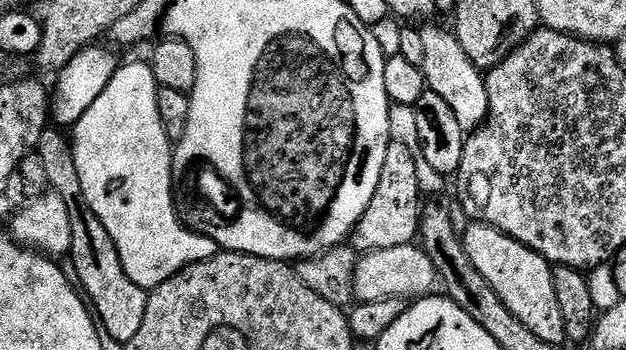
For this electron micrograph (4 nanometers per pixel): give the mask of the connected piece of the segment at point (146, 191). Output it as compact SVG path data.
M149 65L130 66L127 70L126 67L120 68L104 92L100 92L98 102L92 104L72 128L76 172L80 172L84 200L88 200L88 208L96 212L100 224L108 228L108 236L112 236L112 244L116 244L116 252L120 256L120 264L124 264L128 280L147 292L176 276L176 272L184 267L208 260L220 250L217 242L186 229L174 207L174 151L160 120L160 108L156 108L158 87Z

